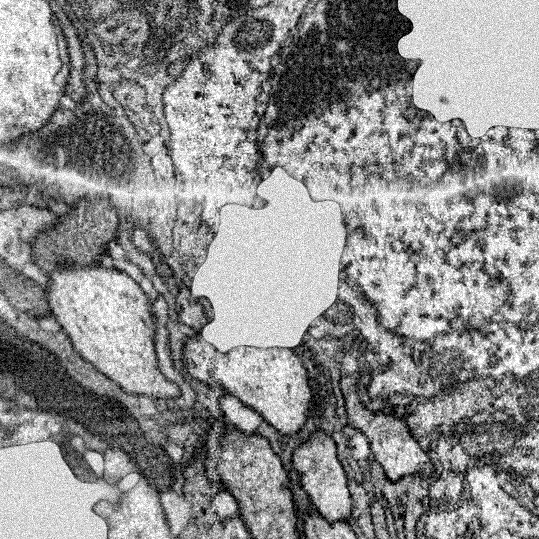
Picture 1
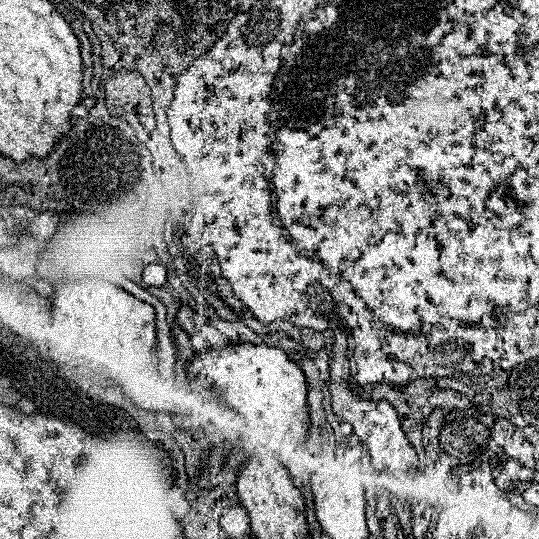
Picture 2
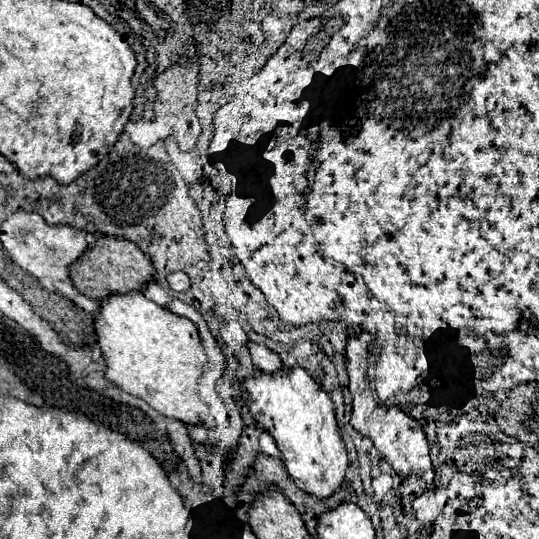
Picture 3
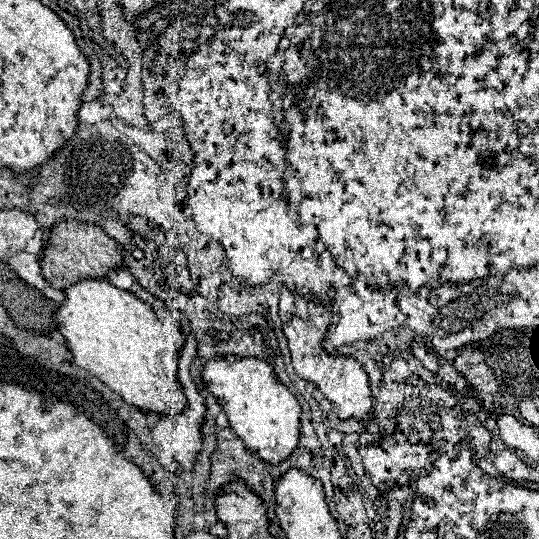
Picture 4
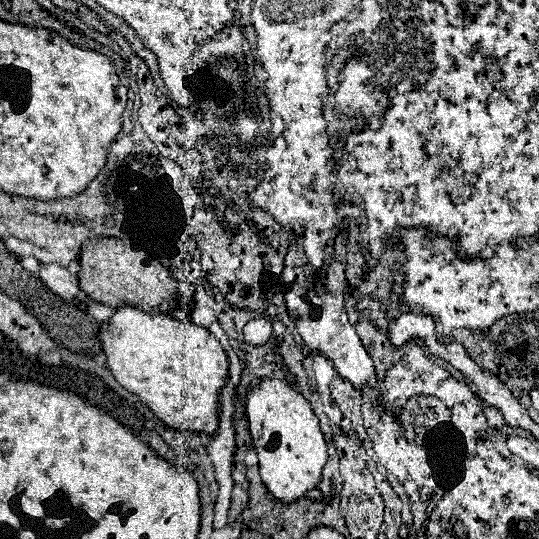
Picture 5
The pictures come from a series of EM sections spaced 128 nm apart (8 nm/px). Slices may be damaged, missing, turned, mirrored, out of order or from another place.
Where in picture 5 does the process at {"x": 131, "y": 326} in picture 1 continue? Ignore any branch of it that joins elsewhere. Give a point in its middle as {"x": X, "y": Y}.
{"x": 178, "y": 368}

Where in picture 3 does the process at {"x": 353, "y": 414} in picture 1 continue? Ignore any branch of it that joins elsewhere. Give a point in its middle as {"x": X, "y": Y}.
{"x": 401, "y": 440}

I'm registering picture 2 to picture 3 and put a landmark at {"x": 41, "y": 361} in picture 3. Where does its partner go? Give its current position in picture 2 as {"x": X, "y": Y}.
{"x": 30, "y": 369}

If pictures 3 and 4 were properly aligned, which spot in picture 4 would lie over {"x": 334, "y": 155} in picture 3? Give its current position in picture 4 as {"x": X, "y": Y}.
{"x": 284, "y": 118}

